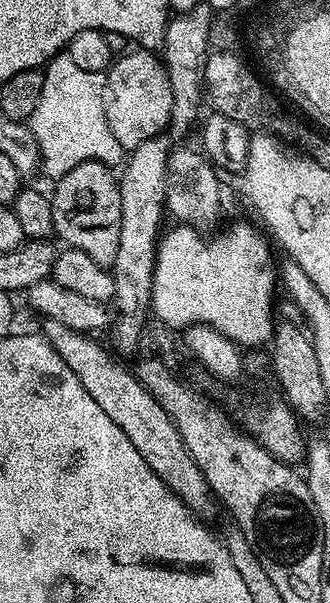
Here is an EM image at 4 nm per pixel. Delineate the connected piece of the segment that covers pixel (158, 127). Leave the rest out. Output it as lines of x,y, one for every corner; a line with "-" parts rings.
129,50
117,55
103,77
104,82
104,117
110,126
110,134
118,138
120,145
126,150
133,150
142,144
161,135
167,129
172,117
172,95
170,94
170,78
164,69
163,59
152,50

